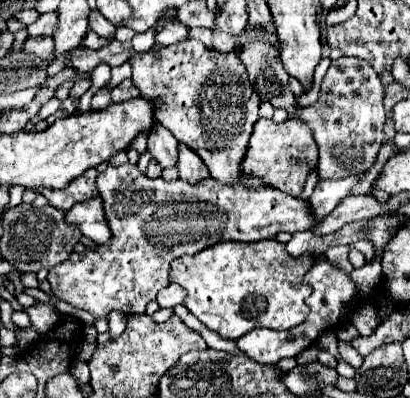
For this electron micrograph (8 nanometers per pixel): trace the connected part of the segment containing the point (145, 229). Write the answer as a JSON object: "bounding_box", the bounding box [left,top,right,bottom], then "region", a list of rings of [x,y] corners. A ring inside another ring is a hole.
{"bounding_box":[49,154,319,318],"region":[[[117,154],[117,158],[109,160],[107,170],[97,176],[97,188],[101,190],[105,214],[113,230],[111,242],[105,246],[97,246],[97,250],[87,250],[85,256],[73,252],[65,262],[61,262],[61,266],[53,266],[53,270],[49,270],[49,284],[53,294],[59,300],[73,304],[75,308],[87,310],[95,318],[105,318],[111,310],[119,310],[123,314],[143,314],[145,306],[155,300],[157,292],[169,286],[171,262],[175,258],[181,258],[183,254],[197,254],[221,240],[253,242],[273,238],[277,232],[283,230],[295,234],[301,230],[311,230],[319,224],[319,220],[311,212],[309,202],[283,194],[281,190],[275,190],[271,186],[249,190],[245,188],[245,184],[225,186],[213,180],[203,182],[201,186],[189,186],[181,180],[149,180],[145,174],[139,172],[137,166],[129,164],[127,154]]]}

